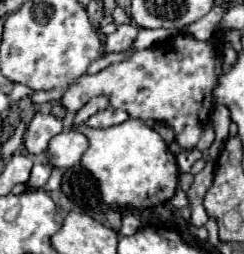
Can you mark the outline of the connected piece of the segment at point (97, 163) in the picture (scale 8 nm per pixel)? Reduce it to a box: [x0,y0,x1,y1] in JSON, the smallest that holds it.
[80,119,178,209]

